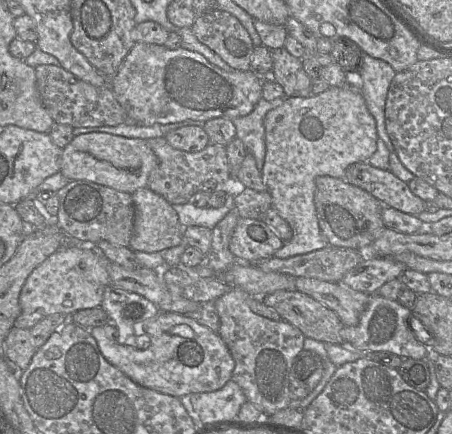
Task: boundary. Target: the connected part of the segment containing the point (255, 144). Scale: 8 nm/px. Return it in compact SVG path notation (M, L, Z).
M261 98L250 114L232 119L237 132L236 137L242 141L246 151L254 156L259 171L262 171L263 169L266 155L264 118L270 110L276 108L282 103L283 99L267 101L264 98Z

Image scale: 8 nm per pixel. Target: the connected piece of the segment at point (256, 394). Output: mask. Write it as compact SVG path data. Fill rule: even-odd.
M231 287L213 305L220 319L218 334L235 360L231 380L241 387L247 400L262 411L265 417L292 402L289 374L295 357L304 349L305 336L285 320L274 321L254 313L248 305L249 297L244 290Z

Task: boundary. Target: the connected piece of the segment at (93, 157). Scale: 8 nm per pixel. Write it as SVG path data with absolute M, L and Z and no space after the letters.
M93 132L75 136L73 140L63 148L60 172L71 181L89 181L132 195L138 189L147 187L149 175L157 164L158 159L146 140Z

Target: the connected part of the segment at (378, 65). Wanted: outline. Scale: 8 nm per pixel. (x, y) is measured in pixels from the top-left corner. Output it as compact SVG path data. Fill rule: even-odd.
M362 51L362 65L357 72L357 79L353 79L350 84L361 91L366 106L376 121L378 137L388 150L394 150L394 146L386 131L385 106L389 86L396 73L388 62Z

